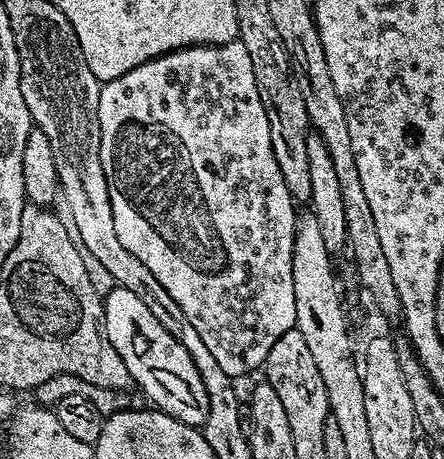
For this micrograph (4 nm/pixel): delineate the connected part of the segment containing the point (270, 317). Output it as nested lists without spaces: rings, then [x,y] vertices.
[[[235,39],[224,45],[197,45],[177,49],[172,53],[164,54],[162,57],[154,57],[153,60],[146,61],[140,67],[105,82],[100,91],[98,118],[100,119],[100,159],[104,163],[104,175],[112,203],[112,219],[116,223],[116,239],[120,239],[120,243],[124,247],[128,247],[128,251],[132,251],[132,255],[136,255],[136,259],[140,259],[140,263],[144,263],[144,267],[148,267],[148,271],[152,271],[152,275],[156,275],[160,287],[164,287],[164,291],[168,291],[168,295],[172,295],[172,299],[178,304],[180,311],[184,311],[188,323],[192,323],[192,327],[196,327],[200,339],[204,339],[204,347],[208,347],[208,351],[212,351],[212,355],[216,355],[216,363],[220,363],[220,371],[224,371],[224,375],[228,375],[231,379],[239,379],[238,377],[252,372],[253,369],[261,370],[265,366],[268,351],[272,351],[272,347],[276,347],[276,339],[280,339],[280,335],[284,335],[289,329],[296,326],[296,291],[292,287],[296,202],[291,197],[288,187],[284,187],[284,175],[280,175],[280,166],[276,163],[276,155],[272,153],[272,135],[268,129],[268,115],[264,115],[264,103],[260,103],[260,91],[256,91],[256,75],[252,71],[252,59],[248,59],[248,51],[244,48],[244,43]]]

